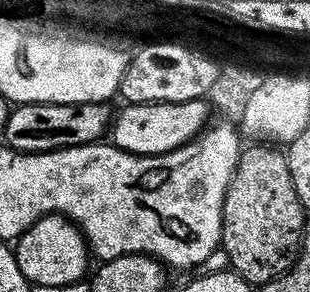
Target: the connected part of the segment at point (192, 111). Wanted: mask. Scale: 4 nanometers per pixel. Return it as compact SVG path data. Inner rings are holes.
M202 99L180 103L156 103L155 105L126 103L121 107L123 109L119 113L117 110L112 117L112 143L125 153L137 153L144 157L154 157L157 153L167 153L182 145L187 145L207 128L211 120L210 113L212 113L211 106Z

